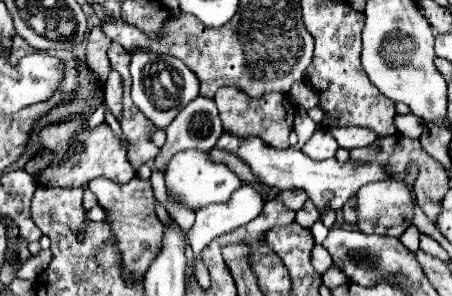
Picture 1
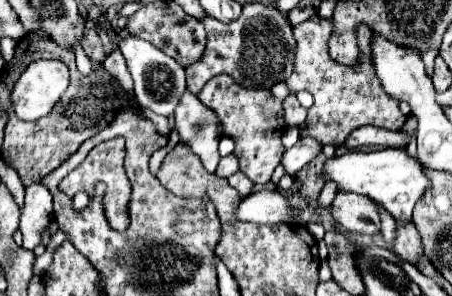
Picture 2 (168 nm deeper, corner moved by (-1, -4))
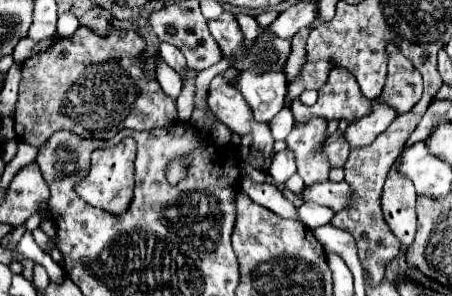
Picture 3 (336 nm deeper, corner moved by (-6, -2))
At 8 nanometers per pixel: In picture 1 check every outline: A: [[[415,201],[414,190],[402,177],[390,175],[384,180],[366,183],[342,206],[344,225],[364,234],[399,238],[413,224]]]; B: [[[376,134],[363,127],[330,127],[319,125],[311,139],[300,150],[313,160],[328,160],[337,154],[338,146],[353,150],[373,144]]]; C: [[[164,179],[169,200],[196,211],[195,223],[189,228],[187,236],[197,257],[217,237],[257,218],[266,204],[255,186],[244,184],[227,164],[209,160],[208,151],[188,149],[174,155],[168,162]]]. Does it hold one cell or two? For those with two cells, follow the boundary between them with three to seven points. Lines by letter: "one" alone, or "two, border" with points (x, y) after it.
A: two, border (356, 195), (357, 211), (356, 227)
B: two, border (316, 130), (325, 130), (338, 145)
C: two, border (244, 185), (241, 185), (225, 203), (208, 203), (195, 210)

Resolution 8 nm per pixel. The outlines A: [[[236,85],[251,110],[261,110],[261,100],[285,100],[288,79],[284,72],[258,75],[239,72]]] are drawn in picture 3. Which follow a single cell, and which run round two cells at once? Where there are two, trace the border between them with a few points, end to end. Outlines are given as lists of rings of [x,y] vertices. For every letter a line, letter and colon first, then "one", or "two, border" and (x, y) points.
A: one

